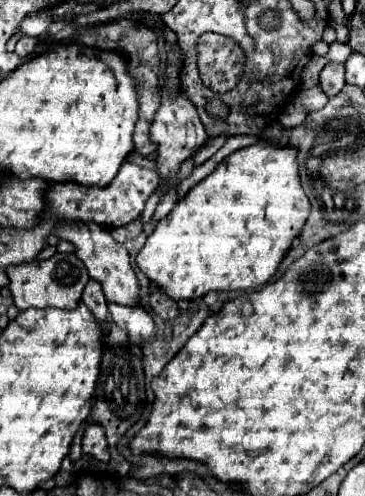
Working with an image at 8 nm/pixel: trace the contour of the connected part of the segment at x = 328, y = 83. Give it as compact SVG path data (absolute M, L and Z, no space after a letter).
M329 61L329 63L321 69L319 85L321 85L321 89L323 89L329 97L335 97L335 95L343 89L343 85L345 85L345 67L343 67L341 63Z

